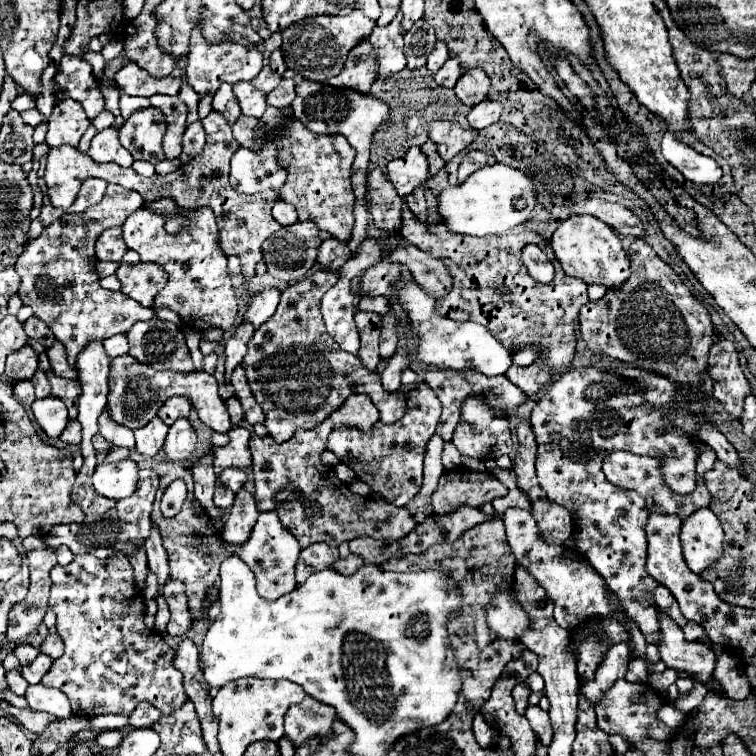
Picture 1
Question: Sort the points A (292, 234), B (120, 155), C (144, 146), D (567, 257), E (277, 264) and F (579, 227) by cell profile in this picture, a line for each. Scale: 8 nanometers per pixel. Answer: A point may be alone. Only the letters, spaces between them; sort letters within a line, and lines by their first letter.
A E
B
C
D F

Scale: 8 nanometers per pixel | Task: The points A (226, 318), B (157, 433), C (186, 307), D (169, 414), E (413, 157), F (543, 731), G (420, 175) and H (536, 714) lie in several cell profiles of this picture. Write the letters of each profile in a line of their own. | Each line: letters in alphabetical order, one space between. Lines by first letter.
A C
B
D
E G
F H

